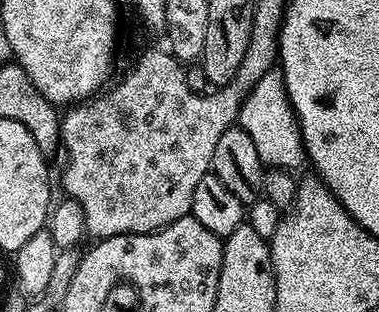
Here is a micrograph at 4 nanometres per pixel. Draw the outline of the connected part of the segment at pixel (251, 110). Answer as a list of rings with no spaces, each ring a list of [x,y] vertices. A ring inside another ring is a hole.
[[[280,70],[269,71],[253,88],[241,105],[239,125],[251,137],[255,144],[255,153],[259,153],[266,168],[294,169],[306,158],[305,147],[301,142],[301,127],[297,124],[297,114],[289,104],[285,92],[285,82]]]

